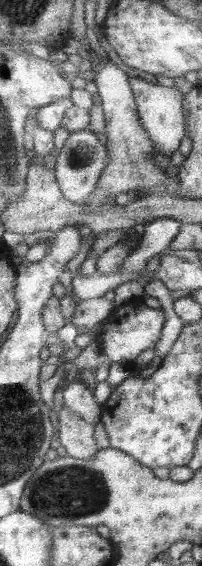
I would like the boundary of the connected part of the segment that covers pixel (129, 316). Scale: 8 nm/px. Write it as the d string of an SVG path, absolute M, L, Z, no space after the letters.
M135 299L125 305L121 305L112 313L108 320L108 326L101 339L104 342L106 354L113 362L136 361L144 351L156 349L164 322L164 309L154 309L146 305L142 299Z

